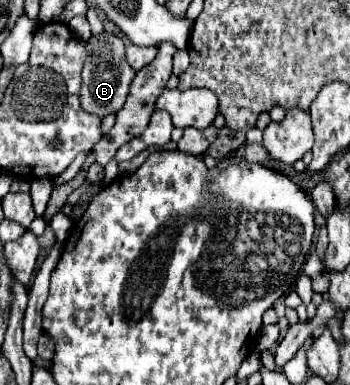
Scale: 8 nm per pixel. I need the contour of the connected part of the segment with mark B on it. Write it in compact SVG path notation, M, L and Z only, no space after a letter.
M104 30L100 36L92 36L86 42L86 62L82 70L82 90L80 90L82 108L100 118L120 112L126 102L128 88L134 74L136 72L126 62L126 44L120 34Z

